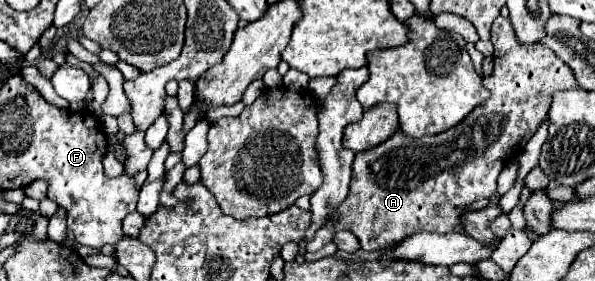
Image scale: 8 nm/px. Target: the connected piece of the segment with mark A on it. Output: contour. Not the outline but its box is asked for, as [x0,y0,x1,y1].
[306,16,576,252]

